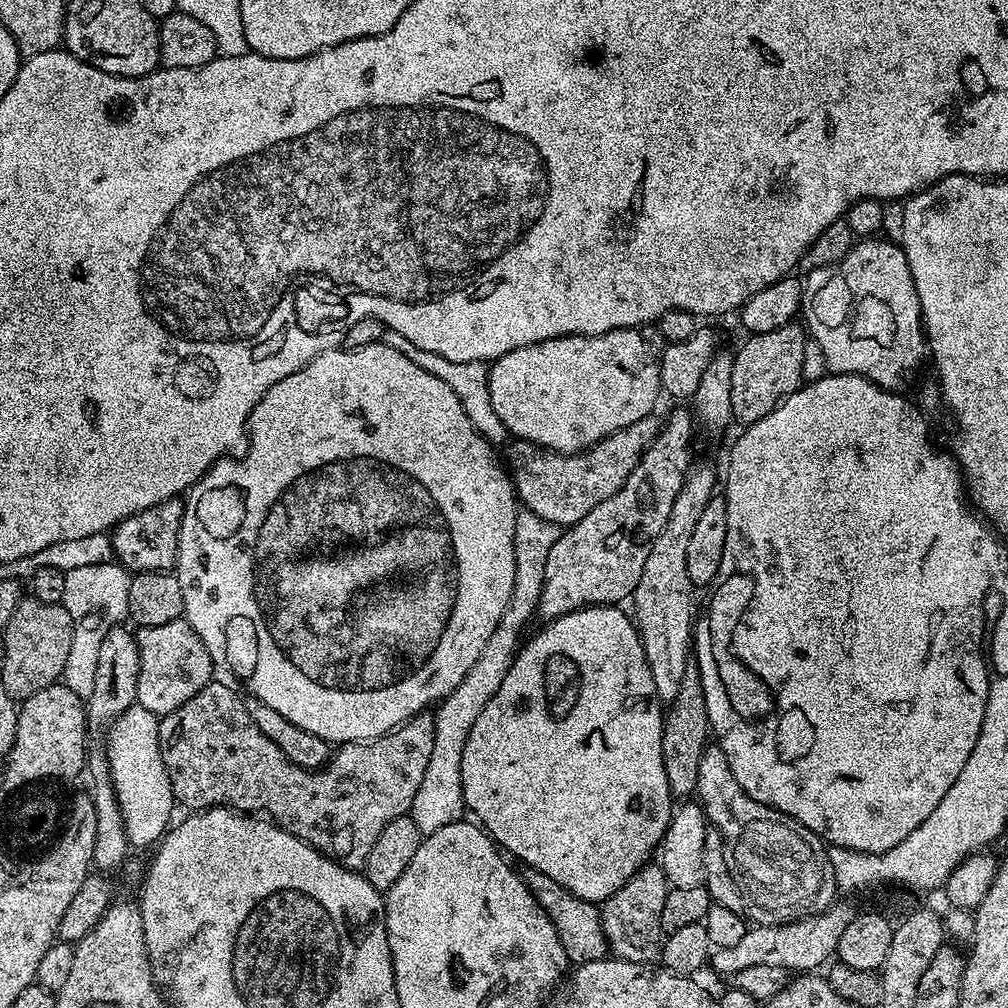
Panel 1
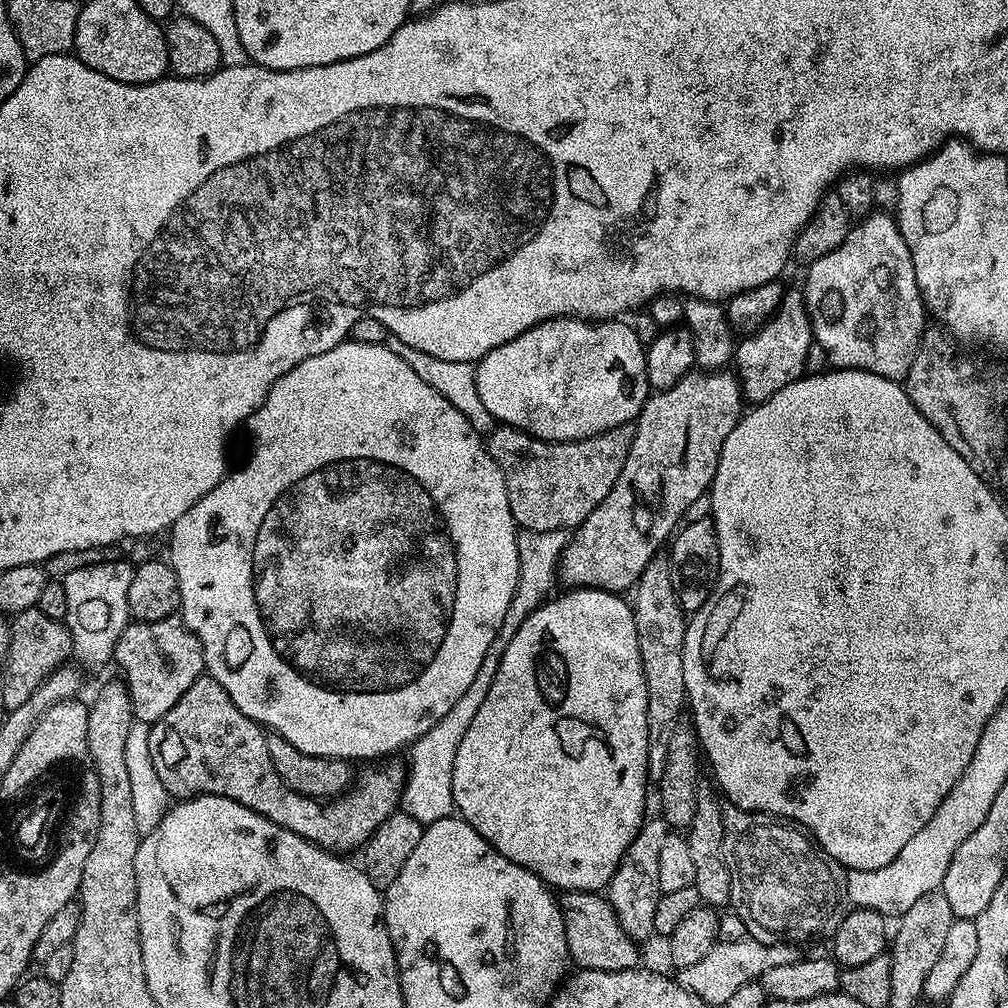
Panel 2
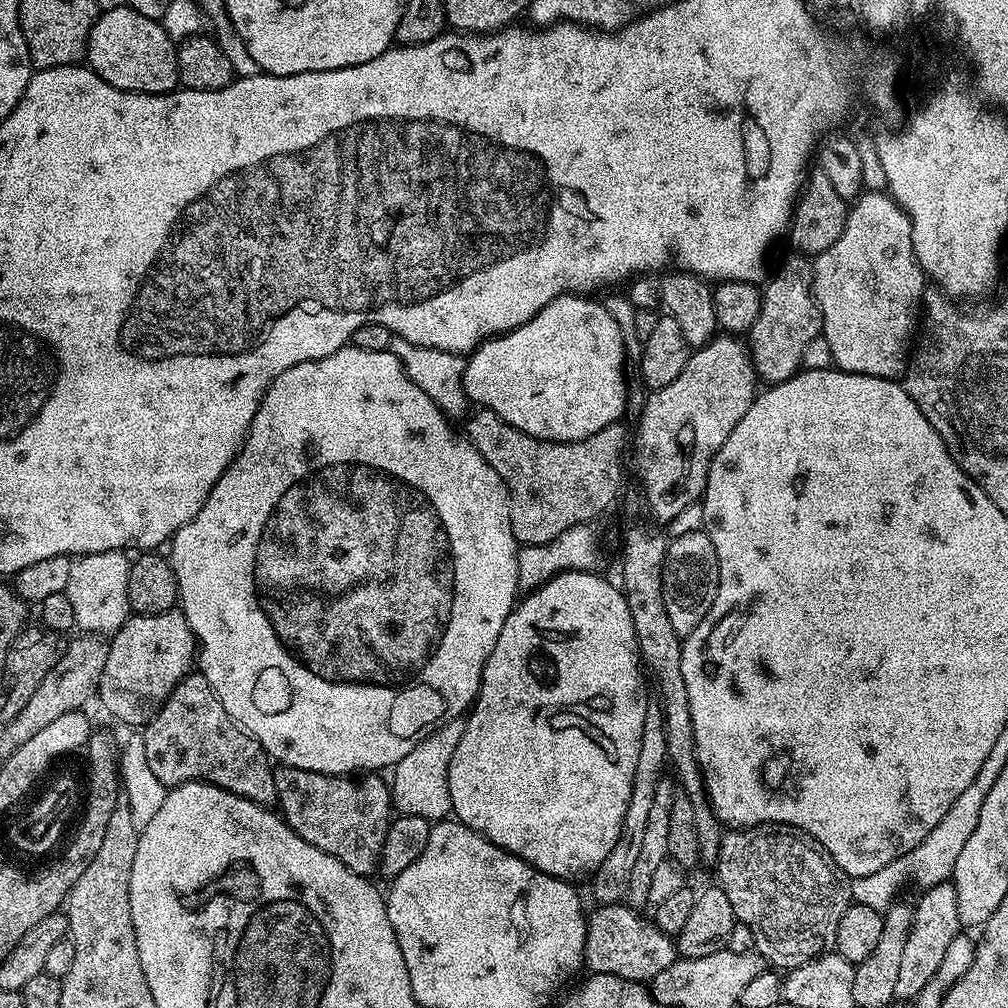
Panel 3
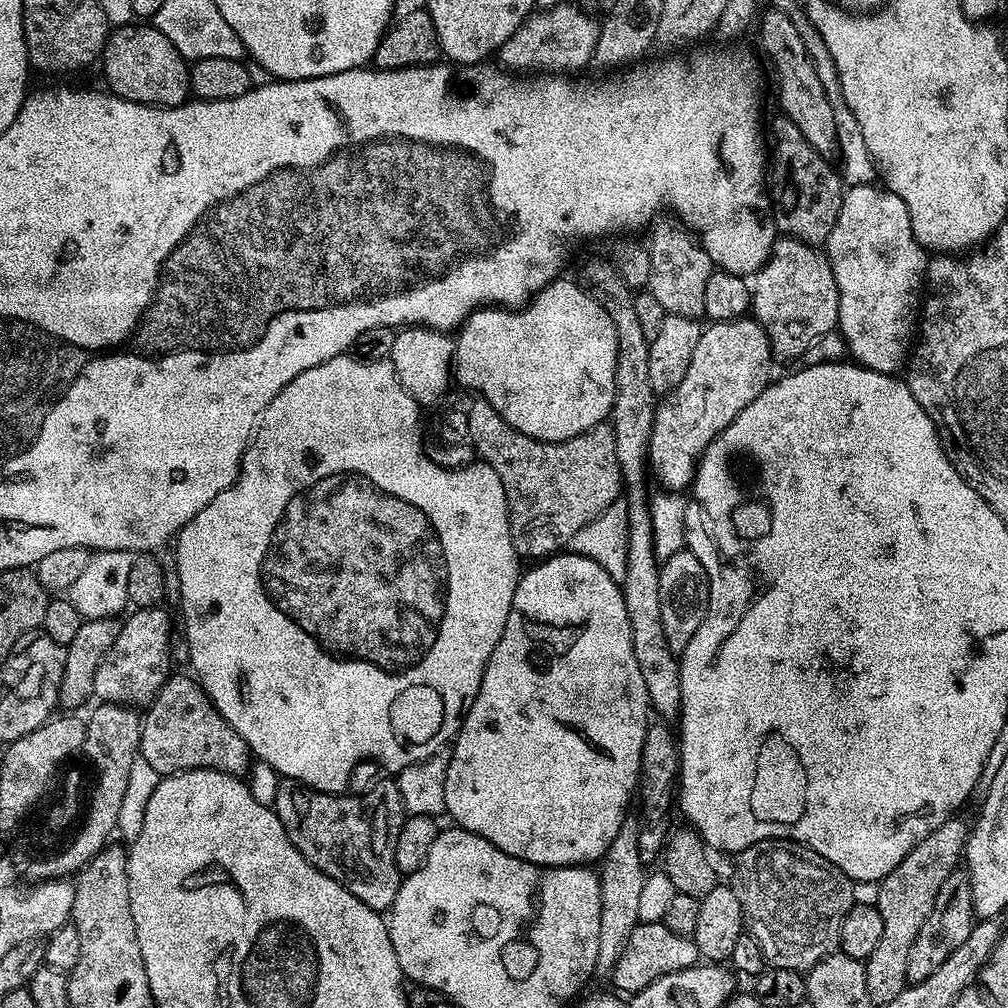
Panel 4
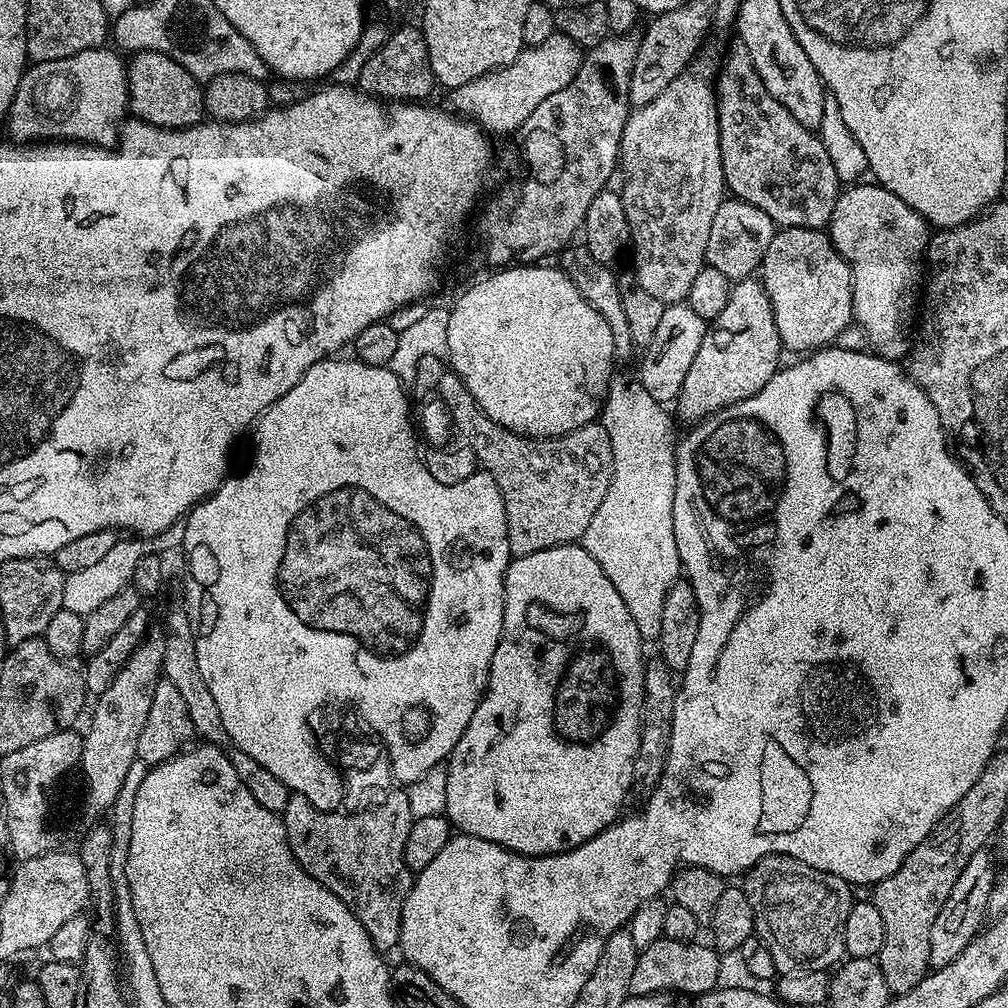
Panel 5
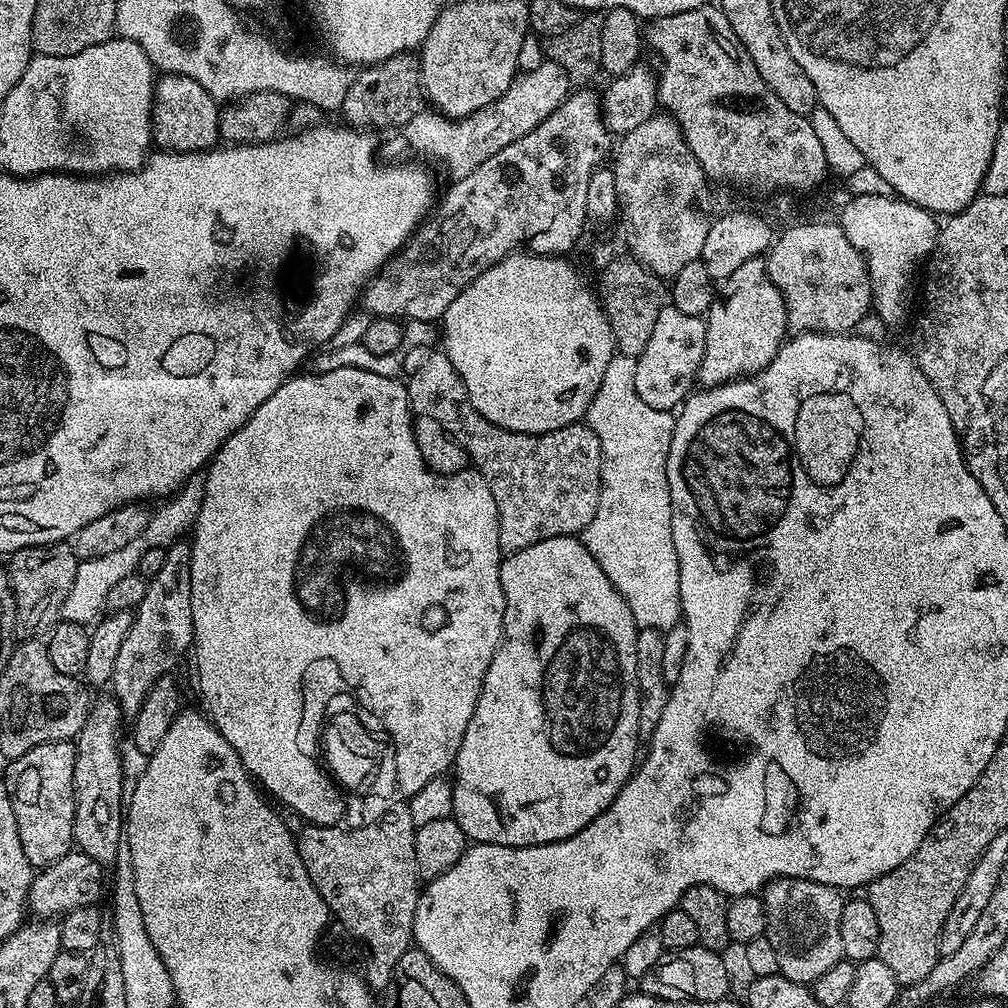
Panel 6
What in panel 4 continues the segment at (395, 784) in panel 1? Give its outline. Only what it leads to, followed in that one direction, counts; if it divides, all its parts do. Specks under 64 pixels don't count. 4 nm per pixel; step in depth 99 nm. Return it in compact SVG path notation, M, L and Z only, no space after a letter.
M169 675L143 713L139 755L144 756L161 777L195 768L213 768L231 776L243 777L248 763L254 760L248 743L228 725L226 718L222 718L210 697L191 675L176 675Z

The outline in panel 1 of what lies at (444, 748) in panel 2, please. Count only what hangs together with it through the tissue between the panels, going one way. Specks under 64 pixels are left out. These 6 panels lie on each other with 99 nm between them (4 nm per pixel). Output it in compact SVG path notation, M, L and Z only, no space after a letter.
M517 511L514 522L514 590L510 590L510 602L506 602L506 610L502 610L502 618L498 626L494 626L494 634L490 634L486 646L482 646L482 654L478 654L466 678L454 686L452 693L440 701L434 712L434 748L422 774L422 786L418 786L418 794L414 794L410 813L422 834L442 830L442 826L450 826L465 815L462 750L466 746L466 738L470 738L470 730L474 722L478 722L478 714L486 710L486 702L490 702L498 686L502 686L502 678L506 678L506 670L510 670L512 658L525 635L524 627L531 622L532 615L537 615L546 578L546 558L550 558L550 550L554 542L558 542L561 531L561 525L546 522L533 512Z

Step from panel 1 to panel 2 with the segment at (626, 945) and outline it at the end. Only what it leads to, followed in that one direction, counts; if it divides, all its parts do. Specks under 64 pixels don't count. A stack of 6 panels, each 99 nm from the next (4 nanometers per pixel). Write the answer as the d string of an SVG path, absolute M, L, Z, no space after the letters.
M663 818L645 819L644 825L638 830L634 842L624 852L618 870L612 875L606 889L608 901L612 903L614 914L618 922L622 922L622 930L630 934L630 938L637 942L653 939L654 909L658 906L658 898L662 895L658 886L658 857L662 845L670 835L668 824Z

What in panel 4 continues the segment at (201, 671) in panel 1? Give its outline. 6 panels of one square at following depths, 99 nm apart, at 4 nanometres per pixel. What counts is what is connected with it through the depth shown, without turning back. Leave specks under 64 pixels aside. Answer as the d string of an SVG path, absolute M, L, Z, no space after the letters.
M163 607L136 608L133 616L121 623L114 646L110 646L106 658L102 658L98 666L98 674L94 674L92 691L97 701L129 706L152 703L173 671L172 620L164 611Z

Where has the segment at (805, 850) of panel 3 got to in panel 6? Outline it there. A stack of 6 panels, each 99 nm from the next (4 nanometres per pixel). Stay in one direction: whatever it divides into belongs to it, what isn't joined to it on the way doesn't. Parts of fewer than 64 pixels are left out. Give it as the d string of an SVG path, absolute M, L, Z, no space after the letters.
M779 876L762 889L766 910L766 935L778 954L779 975L811 986L830 966L838 963L842 950L842 906L845 897L829 884Z

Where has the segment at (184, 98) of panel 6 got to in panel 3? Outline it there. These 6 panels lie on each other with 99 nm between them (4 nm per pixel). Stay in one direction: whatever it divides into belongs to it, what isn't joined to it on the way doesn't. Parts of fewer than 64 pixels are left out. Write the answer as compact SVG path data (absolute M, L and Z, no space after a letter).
M130 7L106 8L92 24L87 67L93 68L110 86L127 92L174 92L180 84L177 45L159 20L145 18Z

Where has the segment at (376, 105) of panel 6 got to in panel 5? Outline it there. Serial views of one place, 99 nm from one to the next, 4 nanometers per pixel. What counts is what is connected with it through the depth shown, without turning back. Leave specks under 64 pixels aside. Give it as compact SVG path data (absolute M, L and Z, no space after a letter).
M419 27L400 28L389 31L386 38L386 46L362 66L362 74L358 81L361 92L368 93L379 99L389 102L400 102L405 98L415 98L417 101L424 102L429 99L432 88L437 87L436 75L432 73L430 58L426 50L426 38Z

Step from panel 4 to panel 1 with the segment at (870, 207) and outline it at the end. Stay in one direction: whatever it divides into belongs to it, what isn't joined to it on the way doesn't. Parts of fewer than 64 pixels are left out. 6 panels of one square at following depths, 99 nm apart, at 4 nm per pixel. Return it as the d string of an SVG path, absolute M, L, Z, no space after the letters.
M864 238L852 245L850 254L842 258L834 266L822 266L822 270L814 270L809 276L803 277L804 293L802 294L802 320L806 325L807 335L818 346L822 346L822 354L826 354L826 366L829 373L841 376L861 376L870 382L874 382L880 388L886 388L889 392L900 392L916 376L920 363L926 360L926 337L924 326L920 319L920 303L918 302L918 290L914 290L914 278L910 274L910 262L906 262L906 254L899 243L887 238Z

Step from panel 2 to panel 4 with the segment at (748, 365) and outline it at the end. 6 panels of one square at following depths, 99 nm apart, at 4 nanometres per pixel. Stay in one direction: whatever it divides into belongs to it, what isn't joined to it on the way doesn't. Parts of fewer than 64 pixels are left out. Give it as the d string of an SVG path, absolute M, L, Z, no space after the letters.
M792 236L777 239L772 245L768 261L754 273L750 280L752 289L751 315L766 330L773 357L792 360L803 357L806 346L818 338L820 332L833 331L838 325L838 282L834 282L834 270L827 251L817 245L795 240Z

